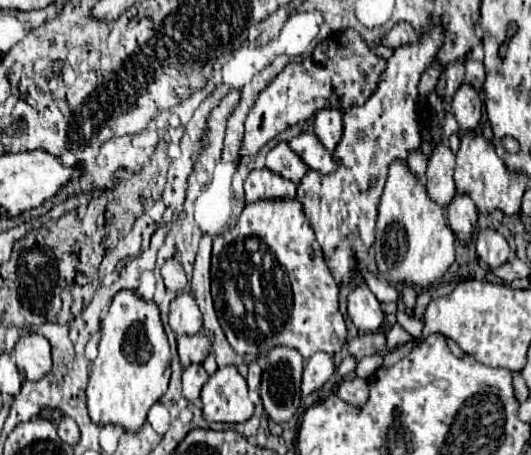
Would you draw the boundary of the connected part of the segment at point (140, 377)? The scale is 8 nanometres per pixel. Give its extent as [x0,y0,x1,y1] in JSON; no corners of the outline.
[86,290,170,432]

